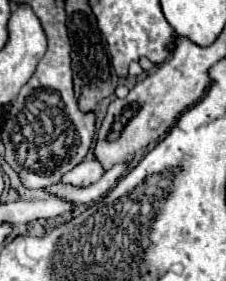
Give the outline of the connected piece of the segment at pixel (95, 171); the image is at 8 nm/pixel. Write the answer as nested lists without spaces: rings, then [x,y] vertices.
[[[89,152],[74,170],[66,172],[66,178],[62,178],[62,182],[68,182],[72,186],[90,186],[90,184],[98,182],[98,178],[102,174],[104,174],[102,164],[94,158],[92,152]]]

